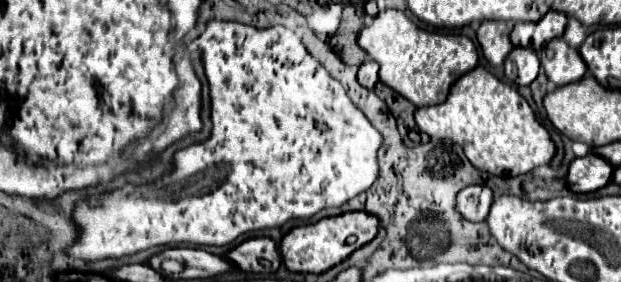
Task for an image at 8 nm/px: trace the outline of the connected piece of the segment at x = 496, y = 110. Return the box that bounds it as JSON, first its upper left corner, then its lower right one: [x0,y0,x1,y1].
[415,66,555,176]

